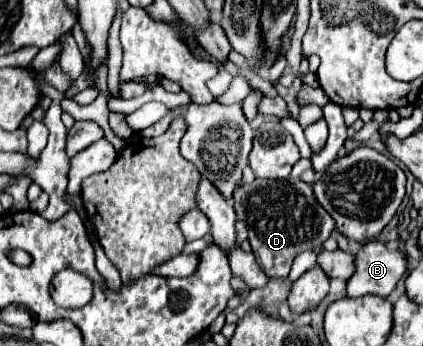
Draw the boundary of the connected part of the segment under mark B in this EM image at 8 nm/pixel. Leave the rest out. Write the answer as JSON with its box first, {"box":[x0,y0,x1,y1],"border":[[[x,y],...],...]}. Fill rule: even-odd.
{"box":[347,240,407,298],"border":[[[371,240],[355,256],[357,270],[347,282],[347,296],[359,298],[375,294],[387,298],[397,282],[407,274],[407,258],[401,250],[389,250],[385,242]]]}

